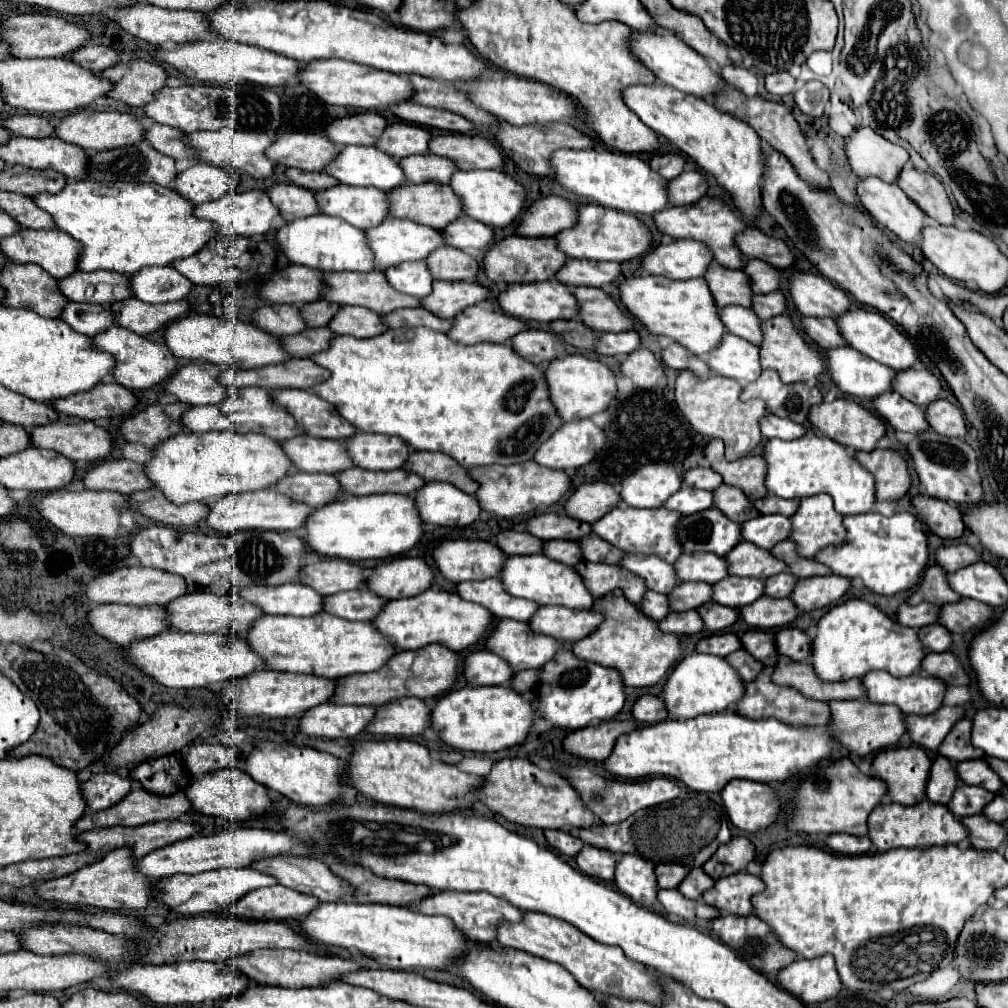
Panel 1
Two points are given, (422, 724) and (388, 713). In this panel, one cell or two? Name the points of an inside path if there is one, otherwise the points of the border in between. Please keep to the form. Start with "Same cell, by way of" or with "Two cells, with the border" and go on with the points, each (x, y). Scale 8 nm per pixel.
Same cell, by way of (405, 715)

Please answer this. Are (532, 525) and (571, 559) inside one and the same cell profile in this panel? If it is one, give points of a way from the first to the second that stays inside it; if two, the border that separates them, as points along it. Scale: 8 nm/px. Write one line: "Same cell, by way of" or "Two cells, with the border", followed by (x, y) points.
Two cells, with the border (545, 541), (554, 539), (579, 541)

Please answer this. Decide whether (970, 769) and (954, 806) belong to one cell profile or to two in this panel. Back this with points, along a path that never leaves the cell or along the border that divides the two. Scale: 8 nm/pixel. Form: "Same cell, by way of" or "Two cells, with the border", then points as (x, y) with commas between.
Two cells, with the border (960, 781), (963, 781), (965, 784), (971, 786), (981, 786), (981, 788), (985, 788), (985, 790), (989, 790), (990, 793), (996, 795)

